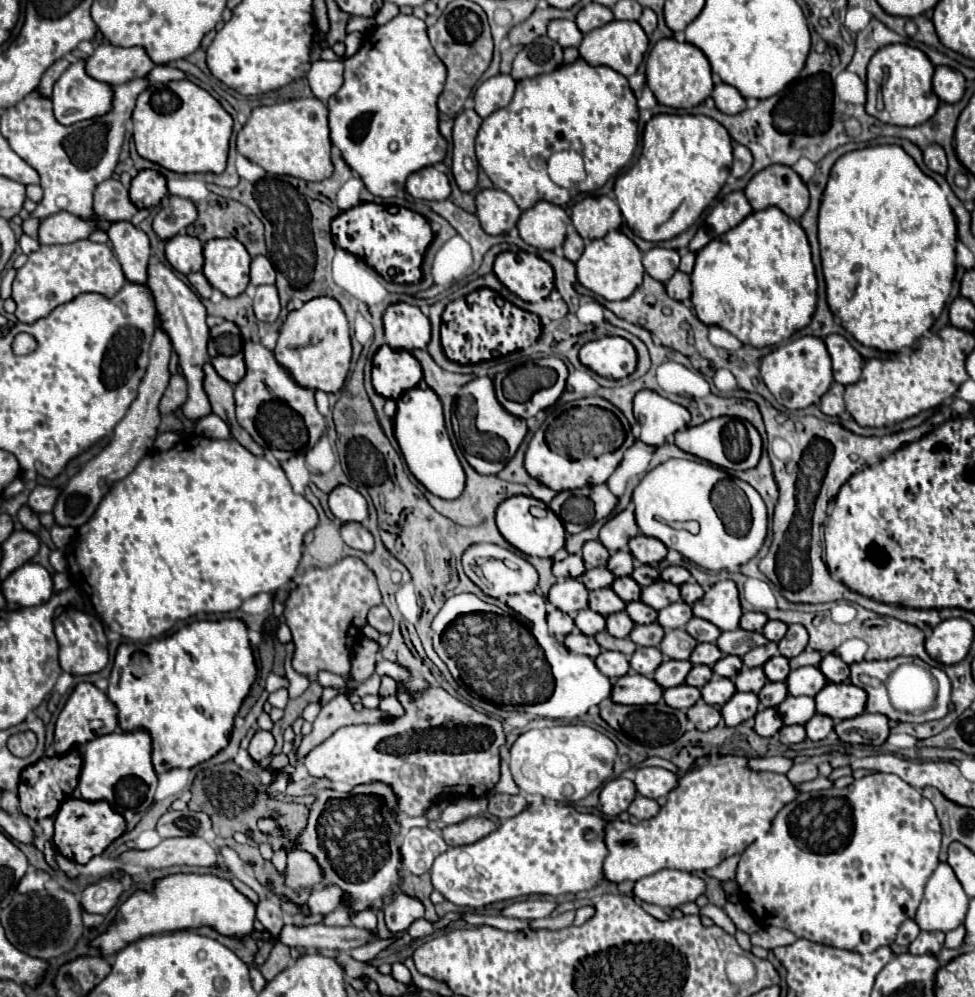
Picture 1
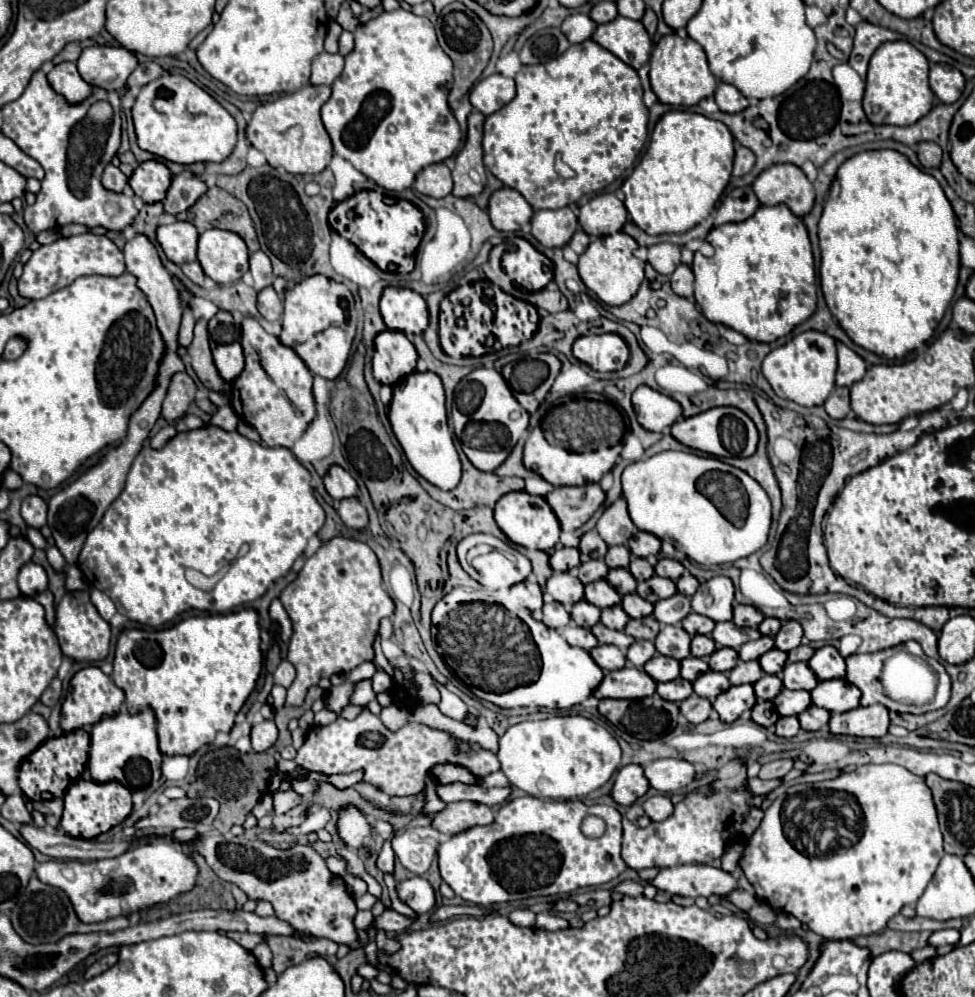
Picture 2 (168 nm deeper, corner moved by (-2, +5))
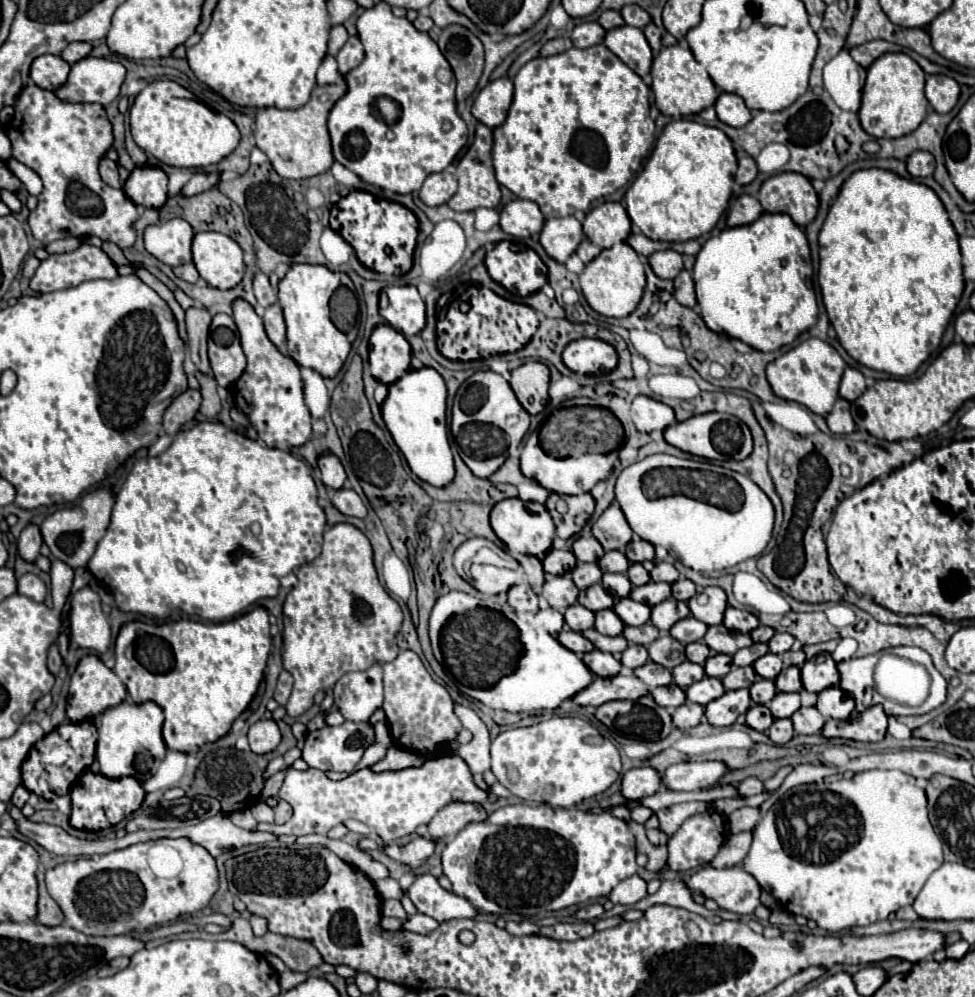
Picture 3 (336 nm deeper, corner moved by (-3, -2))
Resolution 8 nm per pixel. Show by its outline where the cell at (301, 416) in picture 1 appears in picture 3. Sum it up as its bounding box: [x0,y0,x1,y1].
[232,298,312,450]

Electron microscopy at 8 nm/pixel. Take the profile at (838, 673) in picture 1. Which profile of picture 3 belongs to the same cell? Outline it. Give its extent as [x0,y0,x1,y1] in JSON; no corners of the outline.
[800,652,838,692]

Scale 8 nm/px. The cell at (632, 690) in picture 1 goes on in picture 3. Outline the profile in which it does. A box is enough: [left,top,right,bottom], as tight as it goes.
[572,674,648,706]

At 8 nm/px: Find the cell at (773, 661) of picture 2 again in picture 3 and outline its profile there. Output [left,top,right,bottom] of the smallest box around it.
[752,652,784,680]

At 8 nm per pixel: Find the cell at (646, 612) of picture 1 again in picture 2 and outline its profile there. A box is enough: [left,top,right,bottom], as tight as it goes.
[621,593,653,619]

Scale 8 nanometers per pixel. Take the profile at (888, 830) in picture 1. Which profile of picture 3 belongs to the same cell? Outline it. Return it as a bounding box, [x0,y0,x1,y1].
[742,770,944,932]

